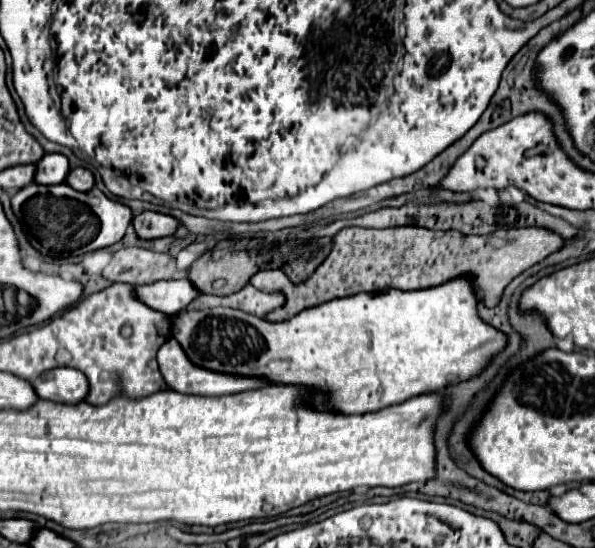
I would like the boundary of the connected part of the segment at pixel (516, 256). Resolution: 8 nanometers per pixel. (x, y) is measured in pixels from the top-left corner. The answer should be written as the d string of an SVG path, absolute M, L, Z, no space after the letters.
M417 225L389 227L389 229L361 229L349 227L339 231L335 247L323 265L301 285L293 285L285 273L263 271L253 275L251 285L265 293L283 293L285 305L267 315L269 321L287 321L303 309L321 305L335 297L357 295L361 291L383 289L425 289L441 285L461 273L473 273L477 277L477 293L487 299L487 307L495 307L505 287L523 271L535 263L547 259L551 253L565 247L565 239L545 227L521 227L509 231L497 231L489 235L463 235L461 231L433 231Z

